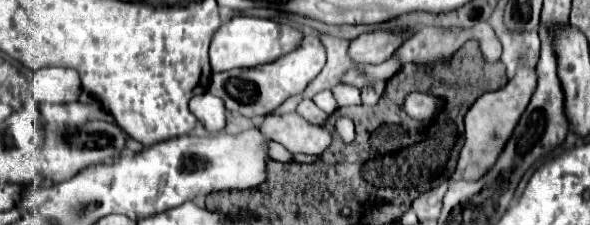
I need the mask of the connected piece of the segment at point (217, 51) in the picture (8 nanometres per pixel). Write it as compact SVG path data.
M235 16L225 22L211 40L209 58L213 72L225 72L231 68L255 68L261 64L275 62L283 54L291 52L299 44L303 34L287 24L277 24L265 18L251 18L251 16Z

